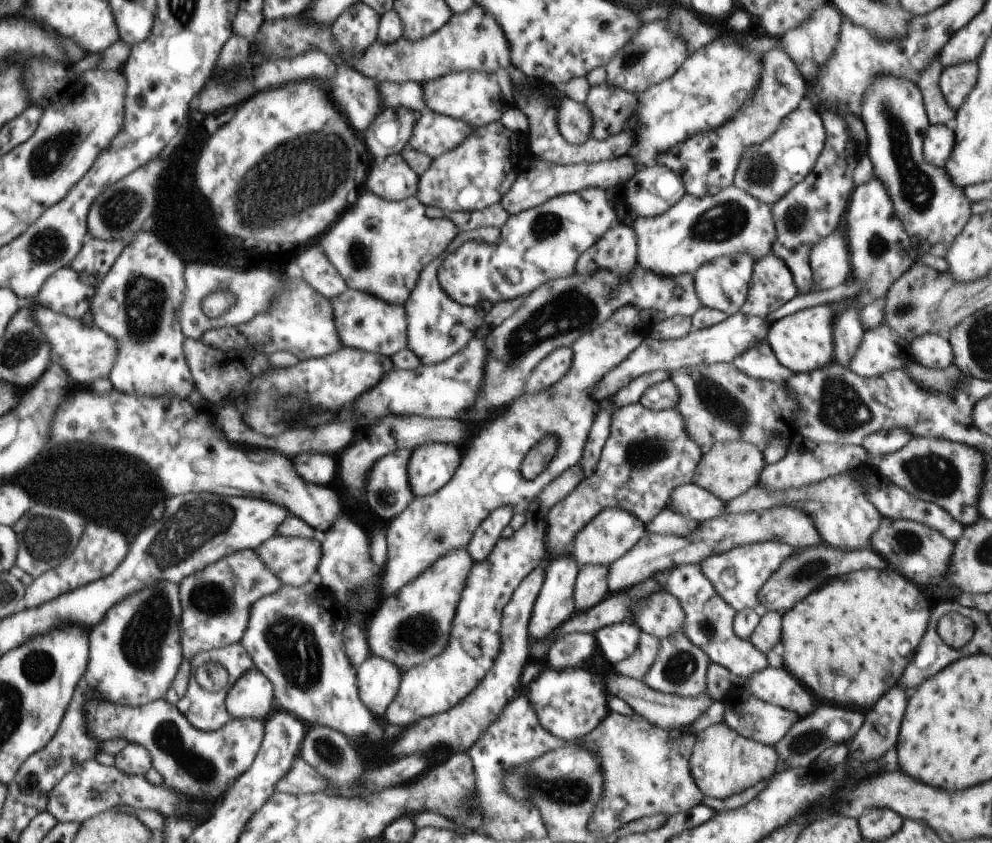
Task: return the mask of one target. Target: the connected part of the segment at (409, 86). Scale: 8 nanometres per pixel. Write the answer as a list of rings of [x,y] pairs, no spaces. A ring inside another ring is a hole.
[[[378,81],[376,88],[378,88],[380,100],[382,100],[382,104],[386,106],[386,109],[396,105],[420,111],[427,109],[423,88],[416,81],[408,81],[404,84]]]

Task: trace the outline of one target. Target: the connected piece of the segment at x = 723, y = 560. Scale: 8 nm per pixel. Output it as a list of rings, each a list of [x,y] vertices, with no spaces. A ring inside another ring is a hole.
[[[757,542],[732,548],[730,552],[712,554],[700,562],[700,570],[712,582],[716,592],[737,611],[746,608],[760,611],[758,592],[768,582],[768,578],[780,568],[780,564],[792,556],[792,546],[781,542]]]

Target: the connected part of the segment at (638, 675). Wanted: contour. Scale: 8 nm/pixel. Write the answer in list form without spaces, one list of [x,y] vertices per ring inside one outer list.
[[[641,632],[638,646],[632,656],[617,662],[613,667],[624,676],[642,681],[644,674],[650,670],[660,650],[660,639],[652,634]]]

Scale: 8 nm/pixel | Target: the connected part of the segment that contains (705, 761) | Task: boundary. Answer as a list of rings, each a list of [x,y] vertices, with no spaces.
[[[722,721],[697,734],[690,755],[690,772],[703,796],[722,800],[722,798],[740,794],[761,780],[770,778],[776,771],[778,760],[774,745],[766,745],[750,738],[744,738]]]

